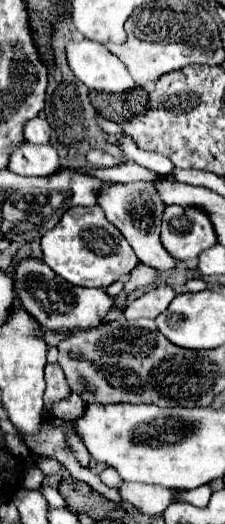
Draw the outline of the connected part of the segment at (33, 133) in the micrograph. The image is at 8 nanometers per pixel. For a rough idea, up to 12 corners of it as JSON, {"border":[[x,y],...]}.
{"border":[[40,117],[24,127],[26,141],[48,143],[50,125]]}

